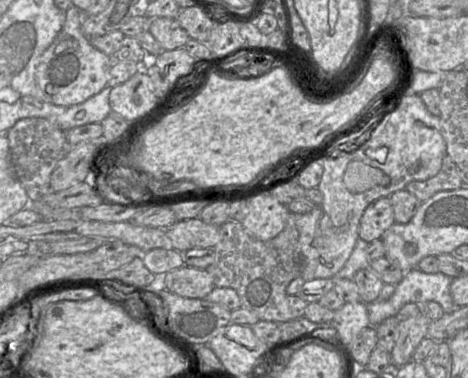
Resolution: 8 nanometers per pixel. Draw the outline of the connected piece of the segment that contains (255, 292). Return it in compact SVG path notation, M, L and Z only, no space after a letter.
M290 211L283 230L275 237L261 241L250 236L239 221L227 220L220 228L220 241L214 246L214 262L206 268L214 280L214 287L234 289L241 301L241 307L254 312L259 320L283 323L304 316L308 302L298 295L288 295L286 289L292 280L300 276L302 253L299 246L299 232L295 225L295 215Z

